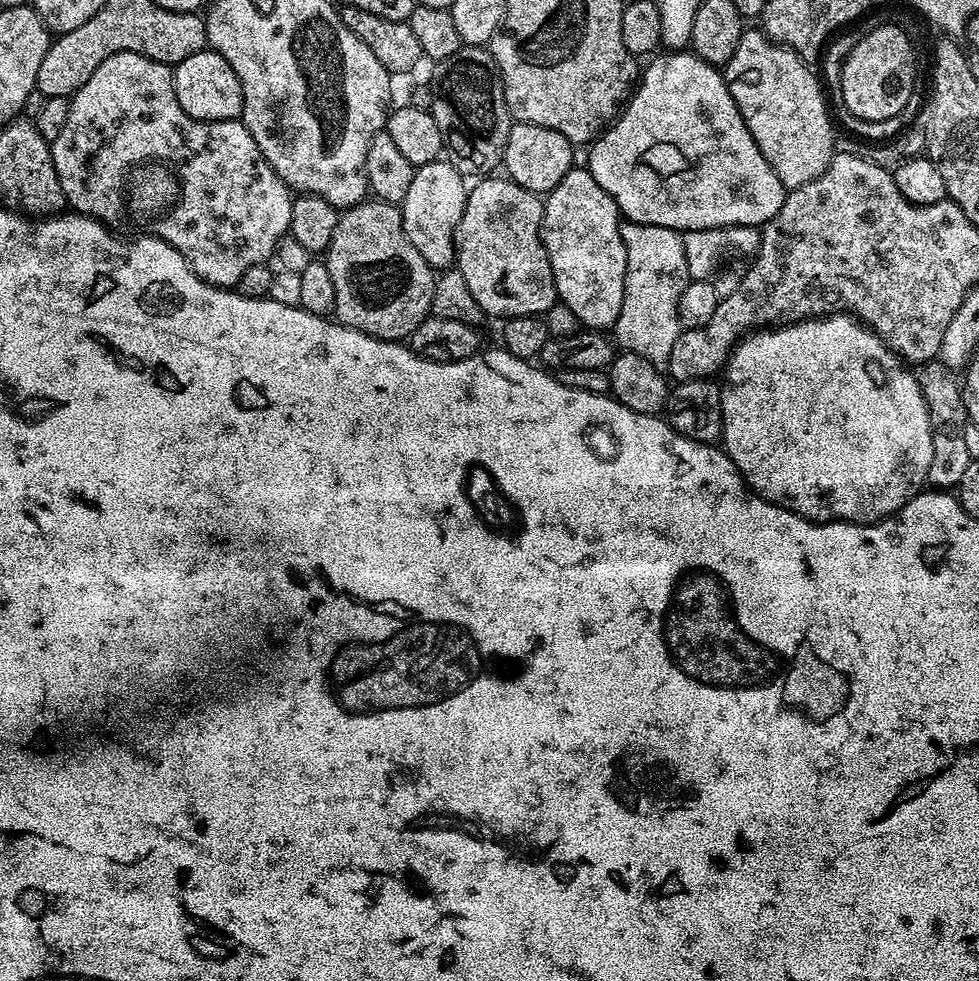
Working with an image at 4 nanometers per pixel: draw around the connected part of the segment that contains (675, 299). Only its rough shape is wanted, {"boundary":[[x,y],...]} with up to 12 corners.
{"boundary":[[619,224],[617,345],[671,363],[690,281],[681,233]]}

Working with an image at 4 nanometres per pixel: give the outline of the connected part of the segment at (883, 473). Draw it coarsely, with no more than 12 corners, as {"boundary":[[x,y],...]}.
{"boundary":[[855,316],[753,331],[722,447],[763,500],[874,524],[925,487],[909,365]]}

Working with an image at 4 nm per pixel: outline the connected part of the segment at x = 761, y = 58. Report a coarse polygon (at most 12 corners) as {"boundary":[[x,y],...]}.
{"boundary":[[746,30],[724,81],[791,190],[834,155],[821,81]]}

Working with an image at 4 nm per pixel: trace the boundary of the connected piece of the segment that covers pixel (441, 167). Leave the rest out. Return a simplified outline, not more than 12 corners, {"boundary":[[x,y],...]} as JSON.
{"boundary":[[441,158],[416,168],[406,238],[433,270],[456,264],[466,183]]}

